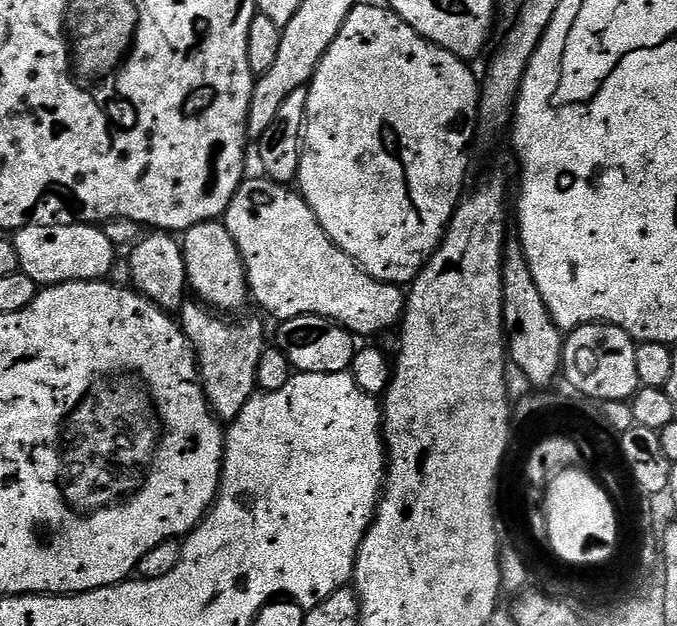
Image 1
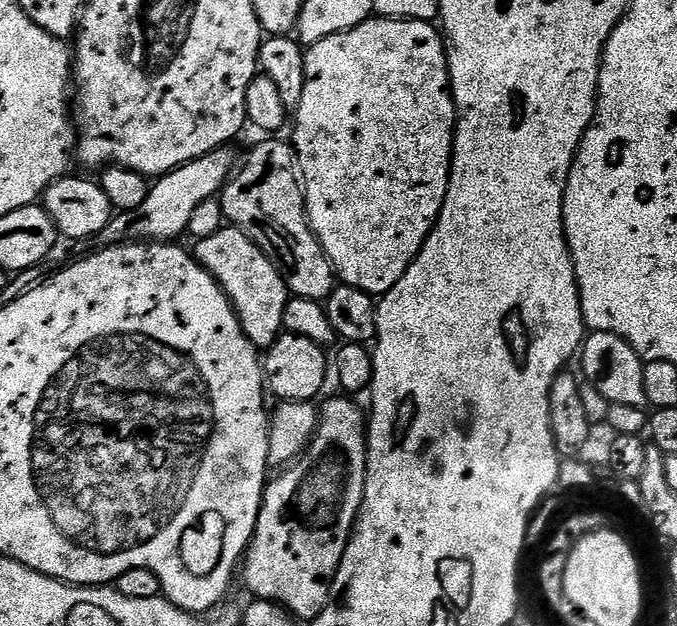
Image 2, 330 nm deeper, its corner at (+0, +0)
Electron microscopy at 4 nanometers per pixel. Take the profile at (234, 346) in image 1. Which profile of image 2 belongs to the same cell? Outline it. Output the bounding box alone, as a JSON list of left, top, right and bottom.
[194,226,290,350]

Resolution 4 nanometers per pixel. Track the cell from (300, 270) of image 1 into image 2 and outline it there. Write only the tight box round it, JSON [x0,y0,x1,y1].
[218,138,338,302]

